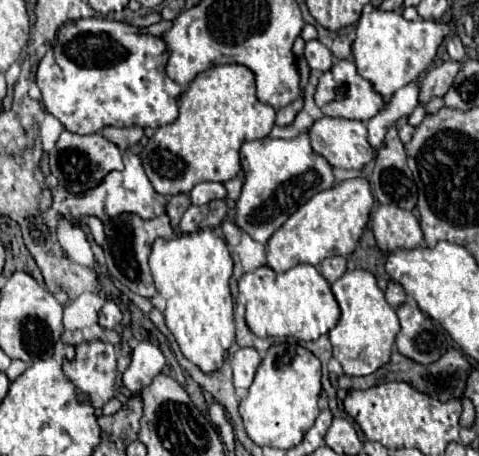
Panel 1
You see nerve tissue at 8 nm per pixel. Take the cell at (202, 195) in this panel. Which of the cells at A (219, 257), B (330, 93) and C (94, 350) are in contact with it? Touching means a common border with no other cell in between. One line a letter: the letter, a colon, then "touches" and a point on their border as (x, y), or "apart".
A: apart
B: apart
C: apart

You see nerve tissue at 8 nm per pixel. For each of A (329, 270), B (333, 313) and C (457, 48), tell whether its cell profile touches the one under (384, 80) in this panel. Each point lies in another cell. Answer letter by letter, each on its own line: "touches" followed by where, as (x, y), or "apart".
A: apart
B: apart
C: touches (446, 36)

